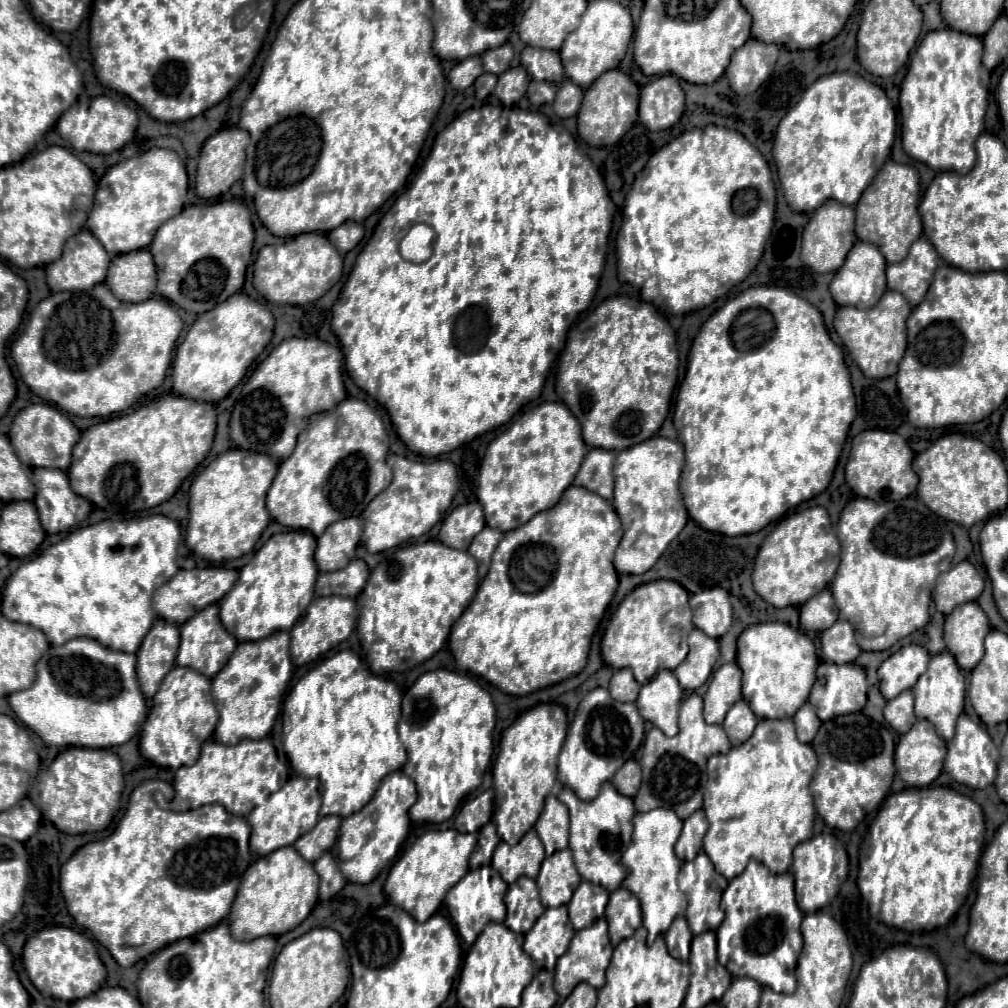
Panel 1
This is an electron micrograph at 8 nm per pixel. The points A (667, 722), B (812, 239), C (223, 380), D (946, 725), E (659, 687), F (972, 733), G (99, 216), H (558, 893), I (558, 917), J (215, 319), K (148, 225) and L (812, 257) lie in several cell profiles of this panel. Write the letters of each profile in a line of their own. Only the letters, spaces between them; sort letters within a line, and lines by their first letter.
A E
B L
C J
D
F
G K
H
I

